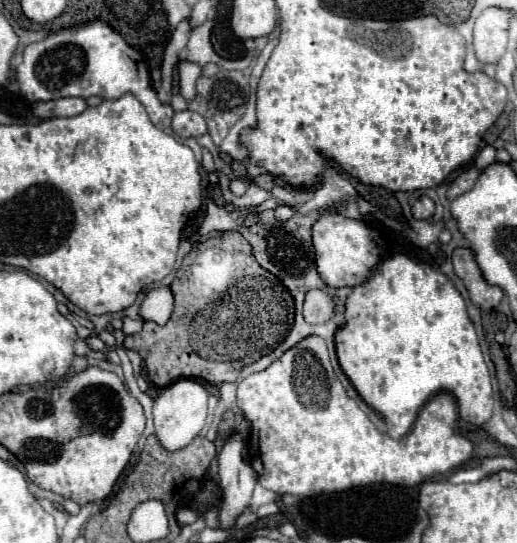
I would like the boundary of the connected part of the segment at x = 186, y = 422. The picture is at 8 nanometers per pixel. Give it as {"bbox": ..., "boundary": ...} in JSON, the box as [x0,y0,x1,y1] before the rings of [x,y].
{"bbox":[152,379,209,451],"boundary":[[[179,379],[171,383],[155,399],[152,407],[155,435],[167,451],[179,451],[187,447],[199,435],[199,431],[205,425],[205,417],[207,417],[207,399],[209,399],[209,393],[205,391],[205,387],[193,379]]]}

